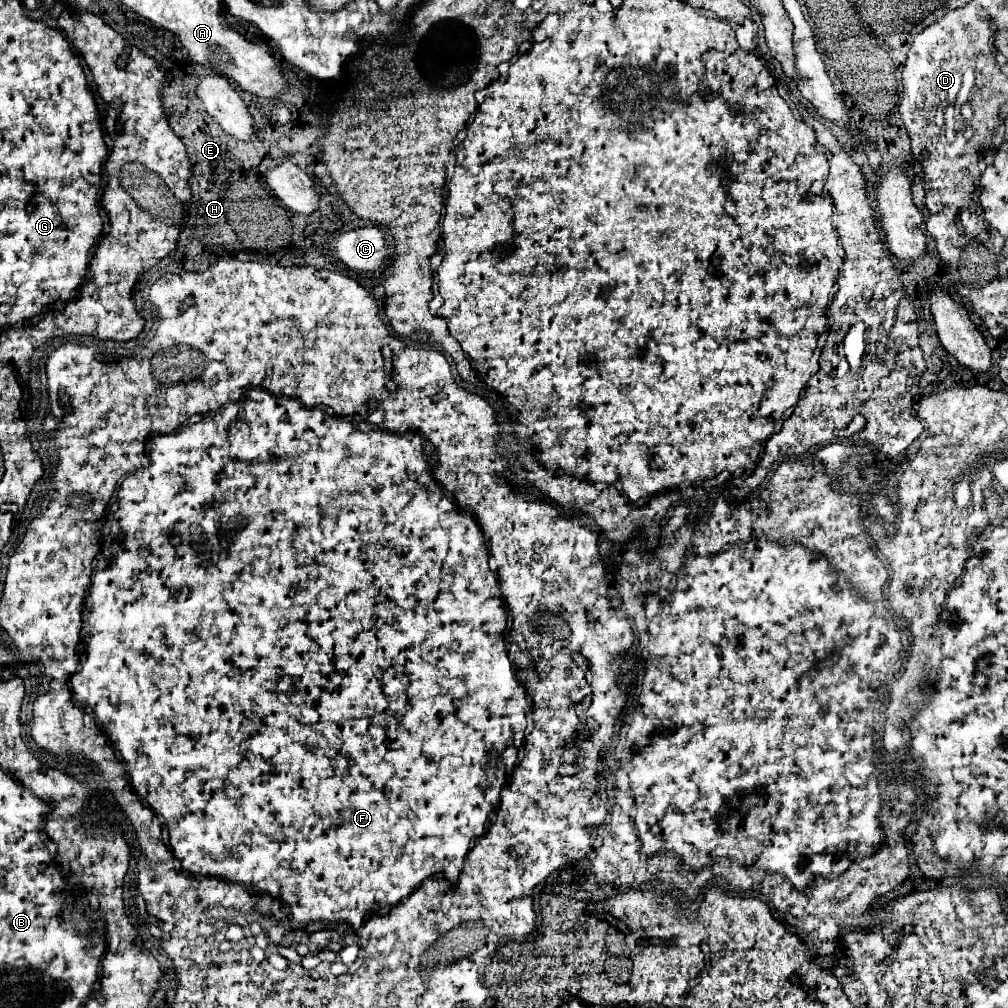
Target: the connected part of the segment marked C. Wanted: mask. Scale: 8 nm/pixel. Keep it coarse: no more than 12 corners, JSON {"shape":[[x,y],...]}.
{"shape":[[378,227],[340,233],[338,259],[376,271],[392,255]]}

